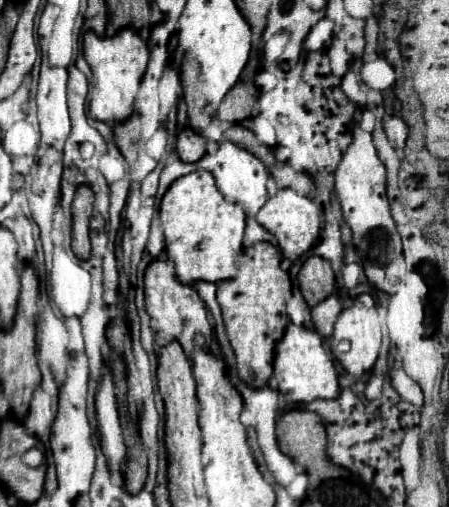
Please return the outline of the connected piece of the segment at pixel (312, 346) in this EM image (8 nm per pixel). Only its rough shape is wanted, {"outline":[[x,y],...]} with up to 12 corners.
{"outline":[[287,324],[273,376],[287,404],[339,396],[315,330]]}

